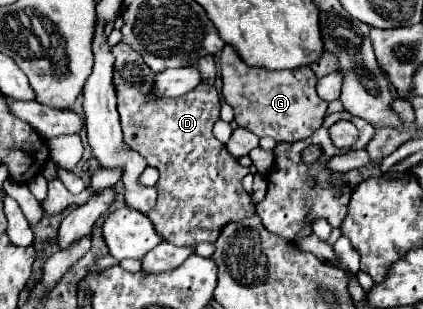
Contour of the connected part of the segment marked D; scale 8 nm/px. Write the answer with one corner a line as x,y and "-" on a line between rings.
119,43
113,47
115,55
115,85
117,85
117,99
119,99
119,115
121,115
121,127
123,127
123,139
125,143
141,153
151,167
159,171
157,181
157,203
147,213
147,217
153,221
155,229
159,233
175,233
175,245
195,245
203,241
217,241
221,229
229,223
237,223
245,217
251,217
255,213
255,205
251,203
249,193
241,187
241,179
249,173
249,167
239,165
229,157
229,151
221,141
217,141
211,133
215,121
219,119
219,95
213,85
199,83
193,91
177,97
177,99
157,99
145,97
145,79
153,77
153,71
145,65
143,57
127,43

